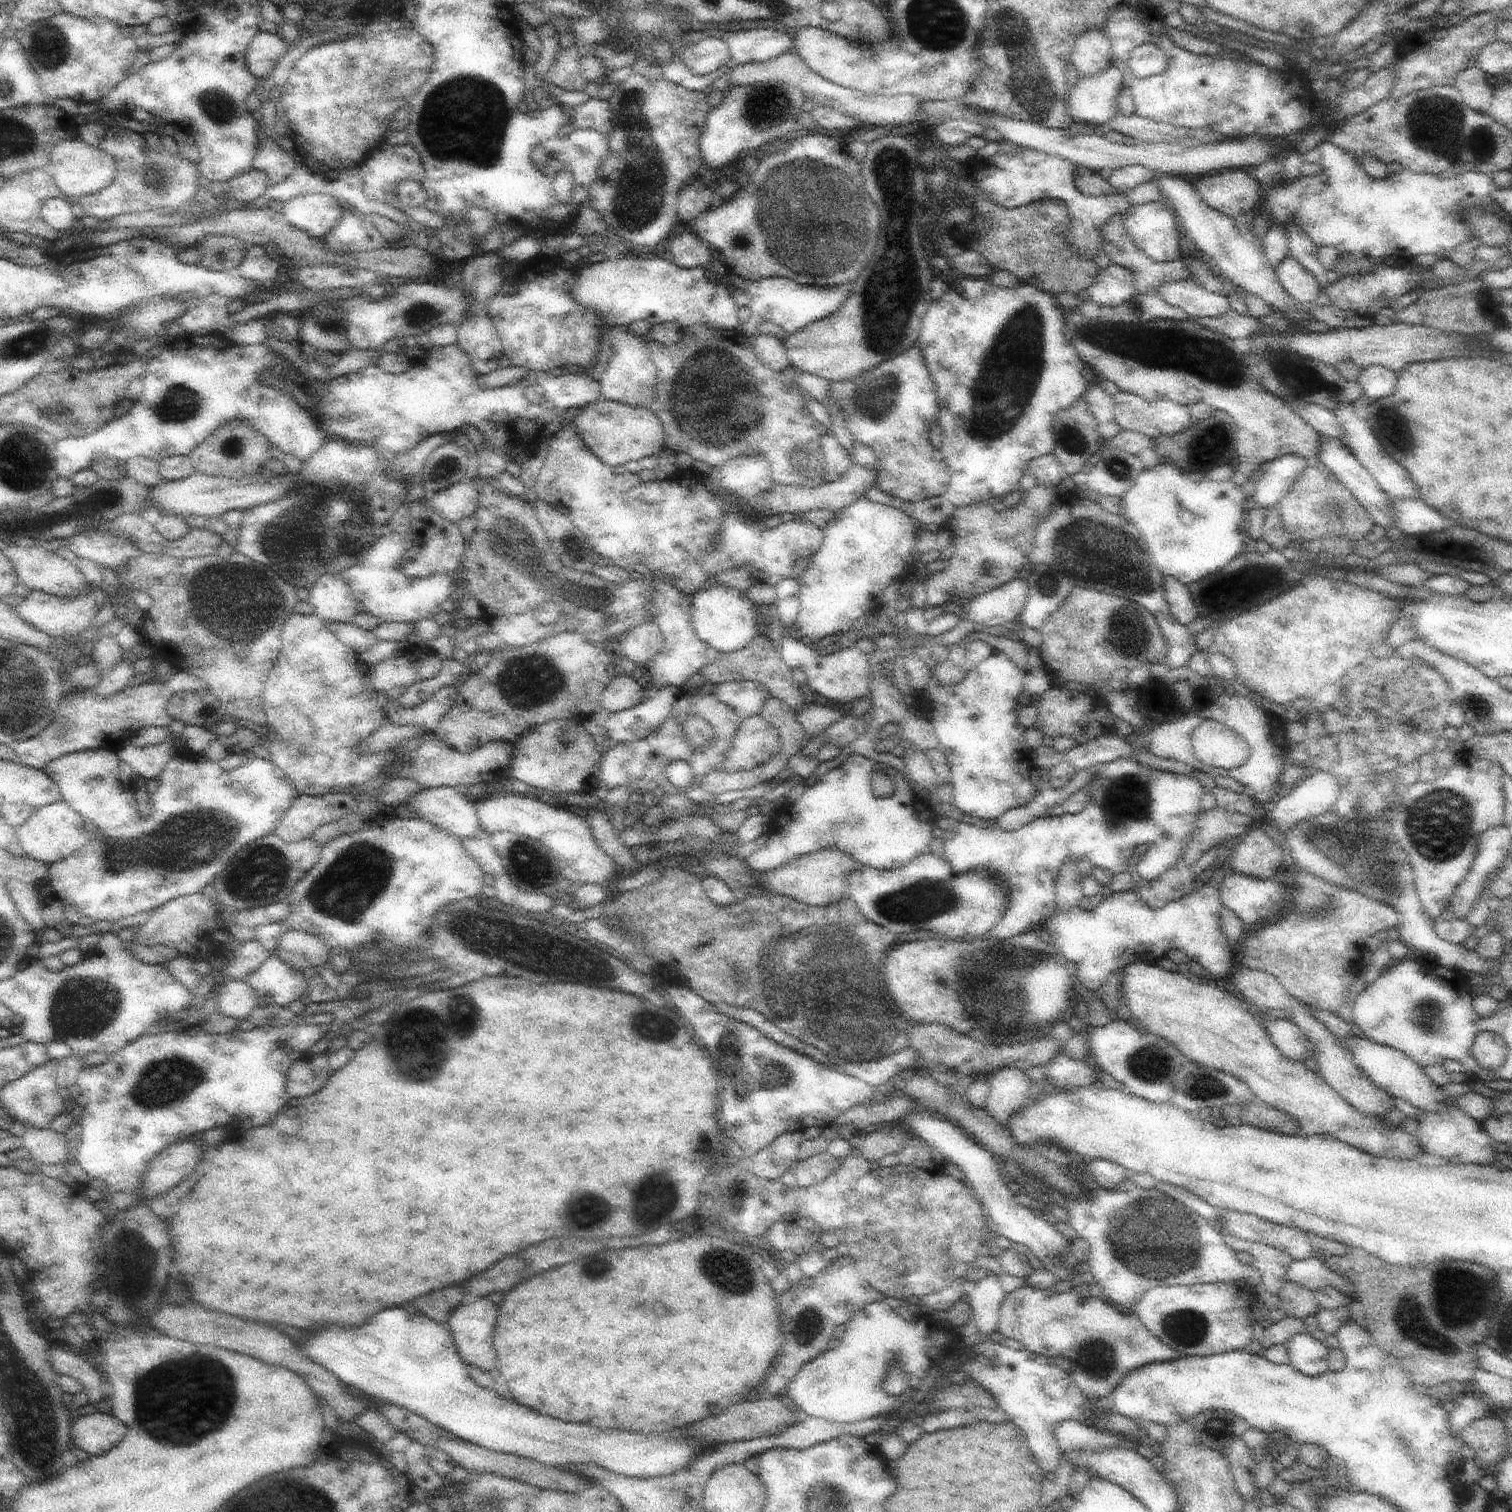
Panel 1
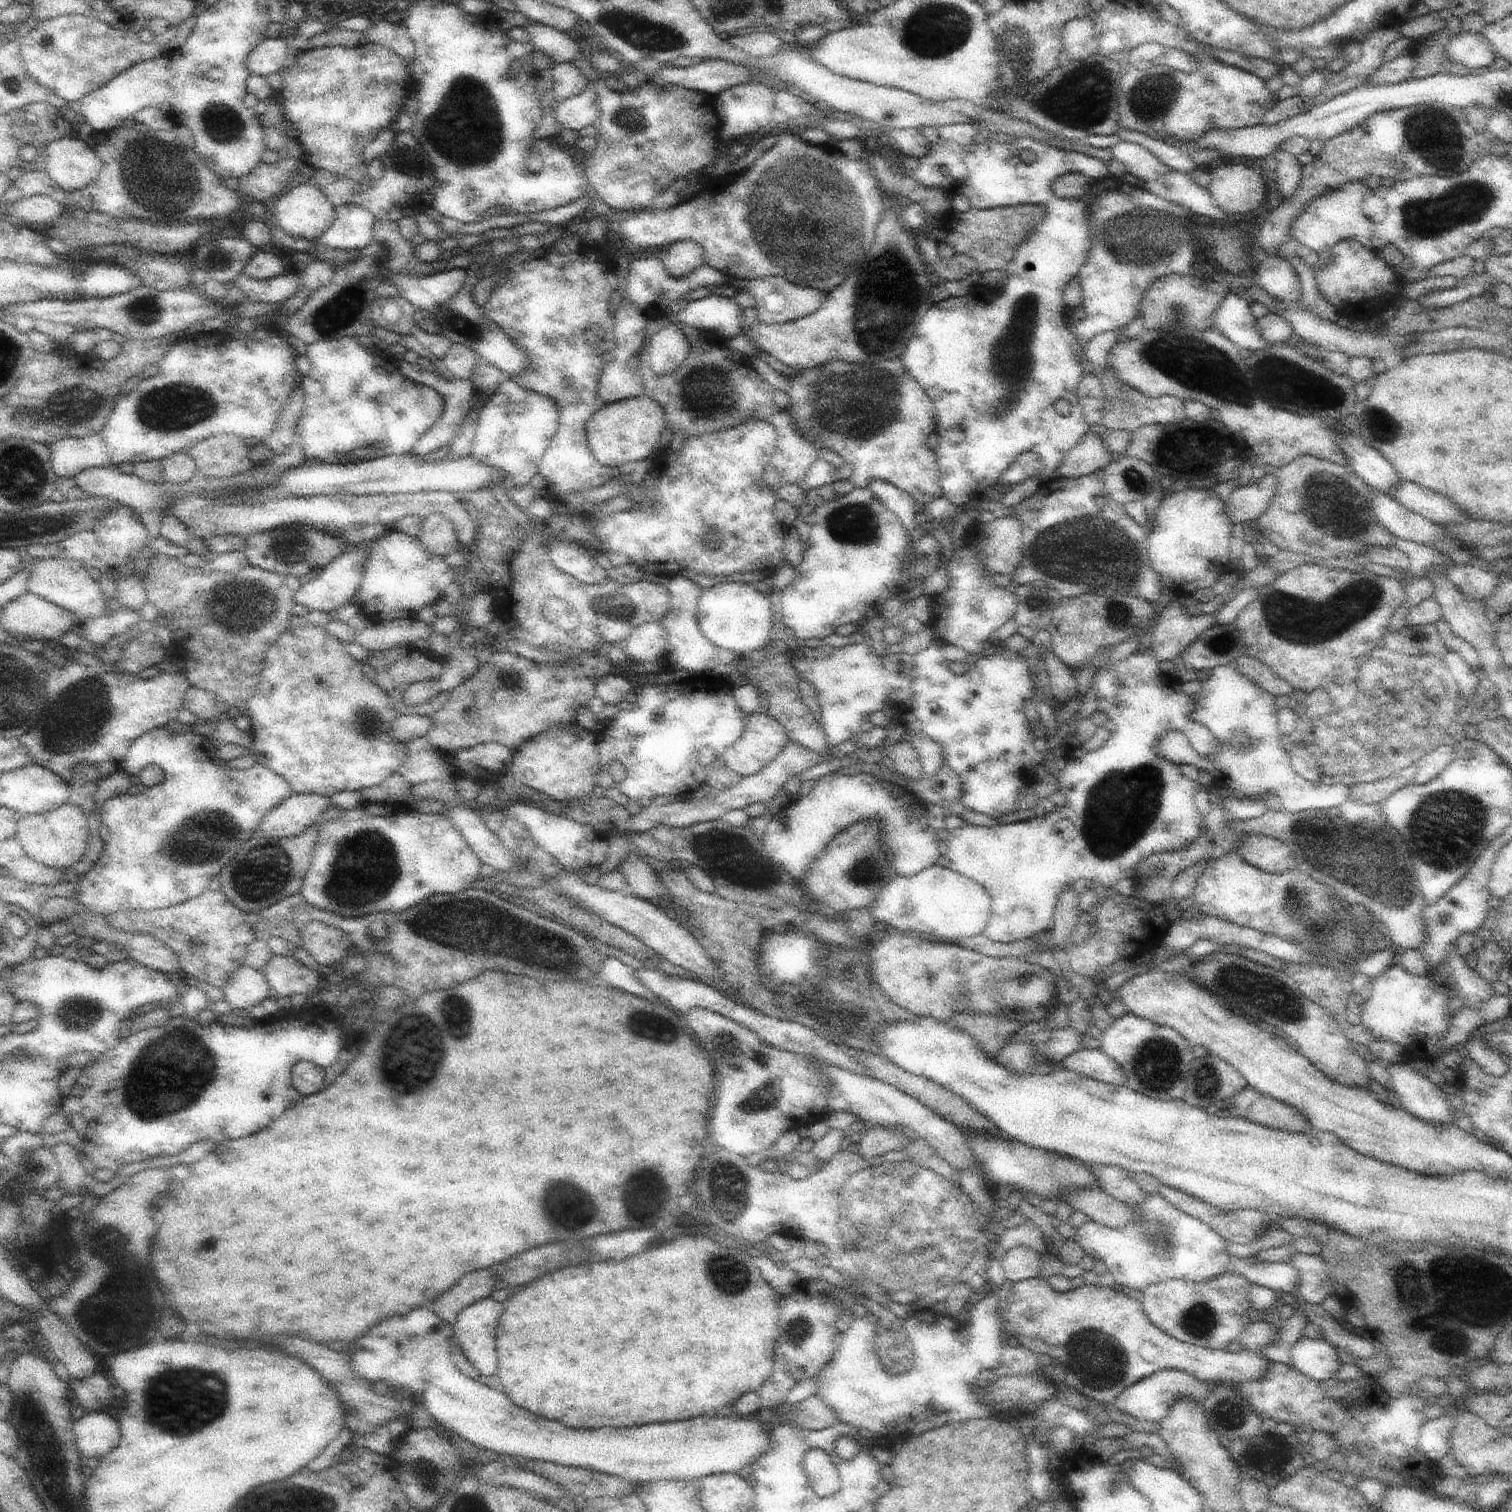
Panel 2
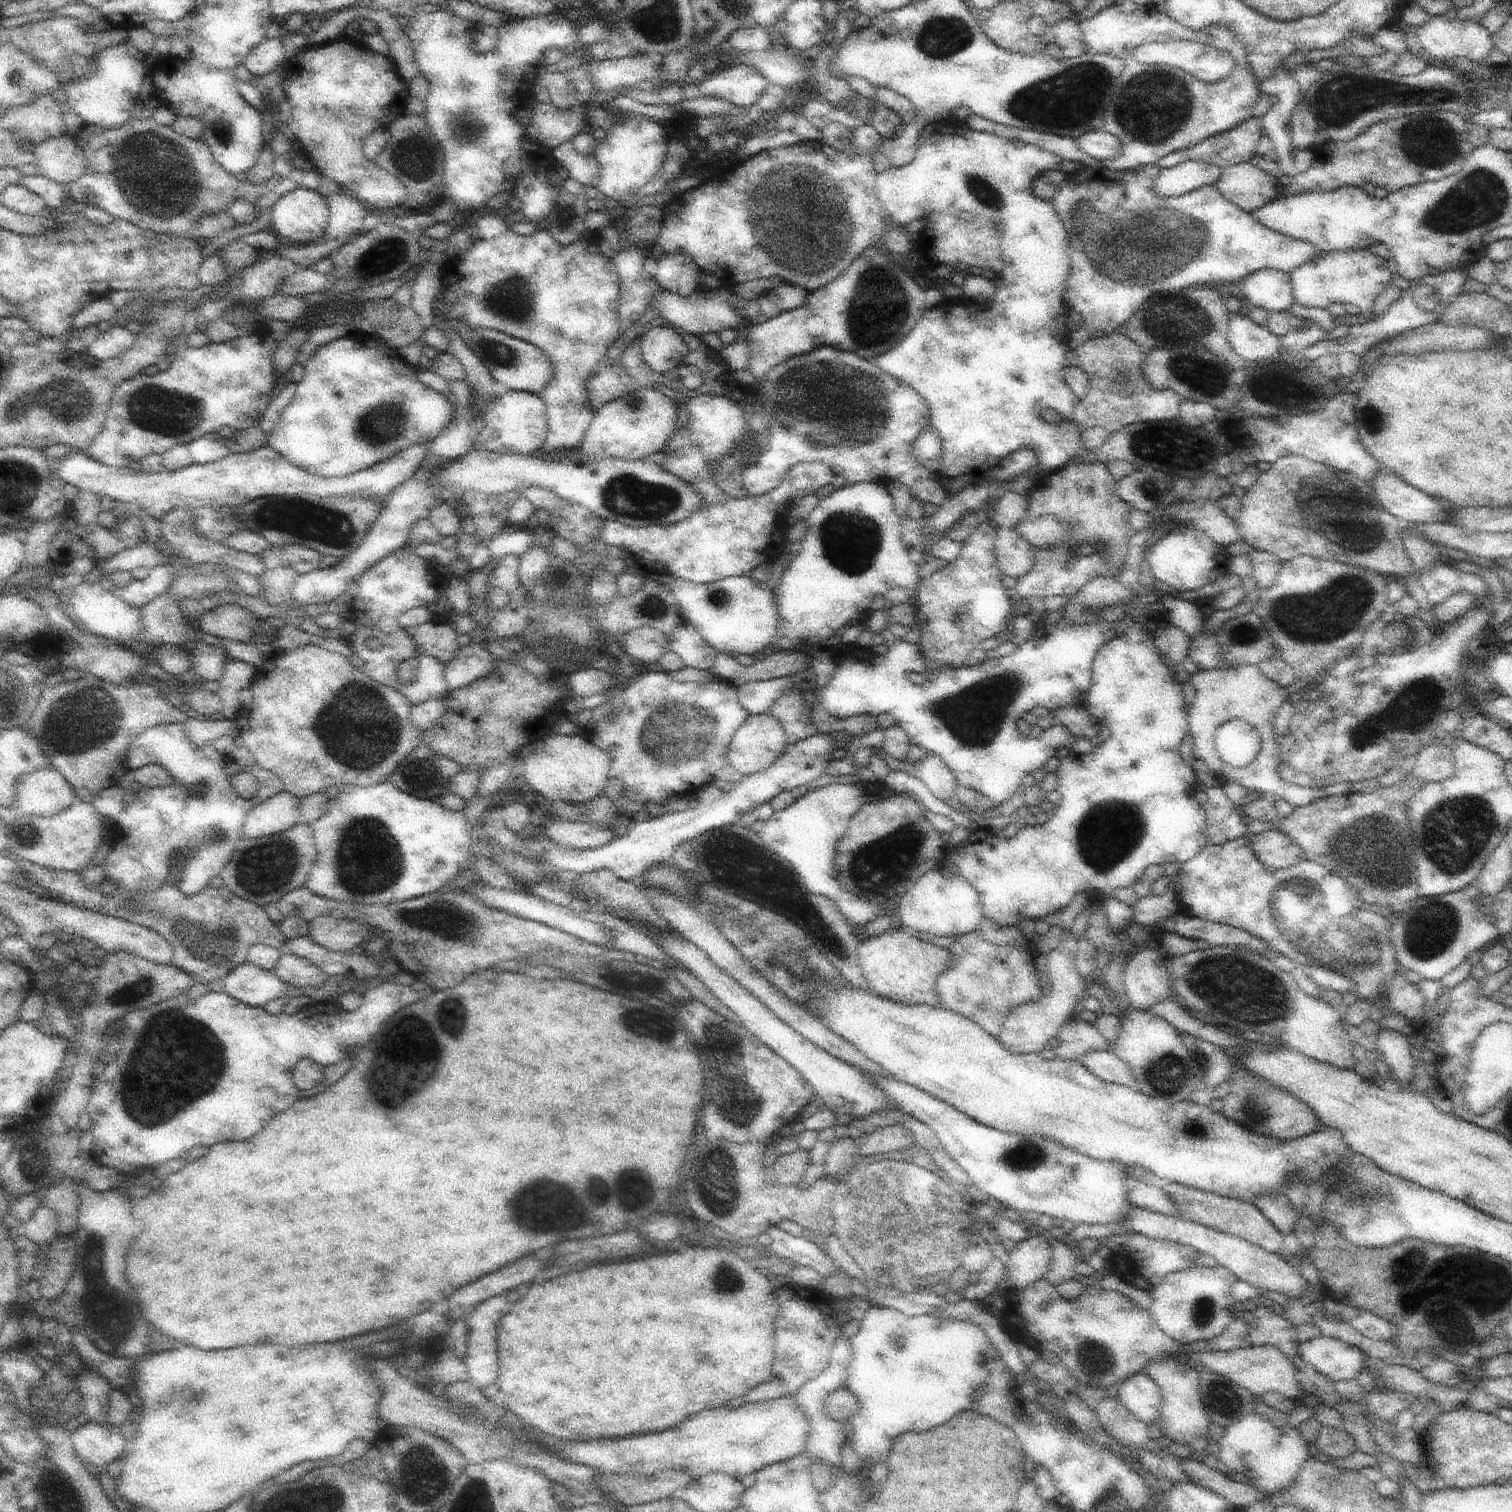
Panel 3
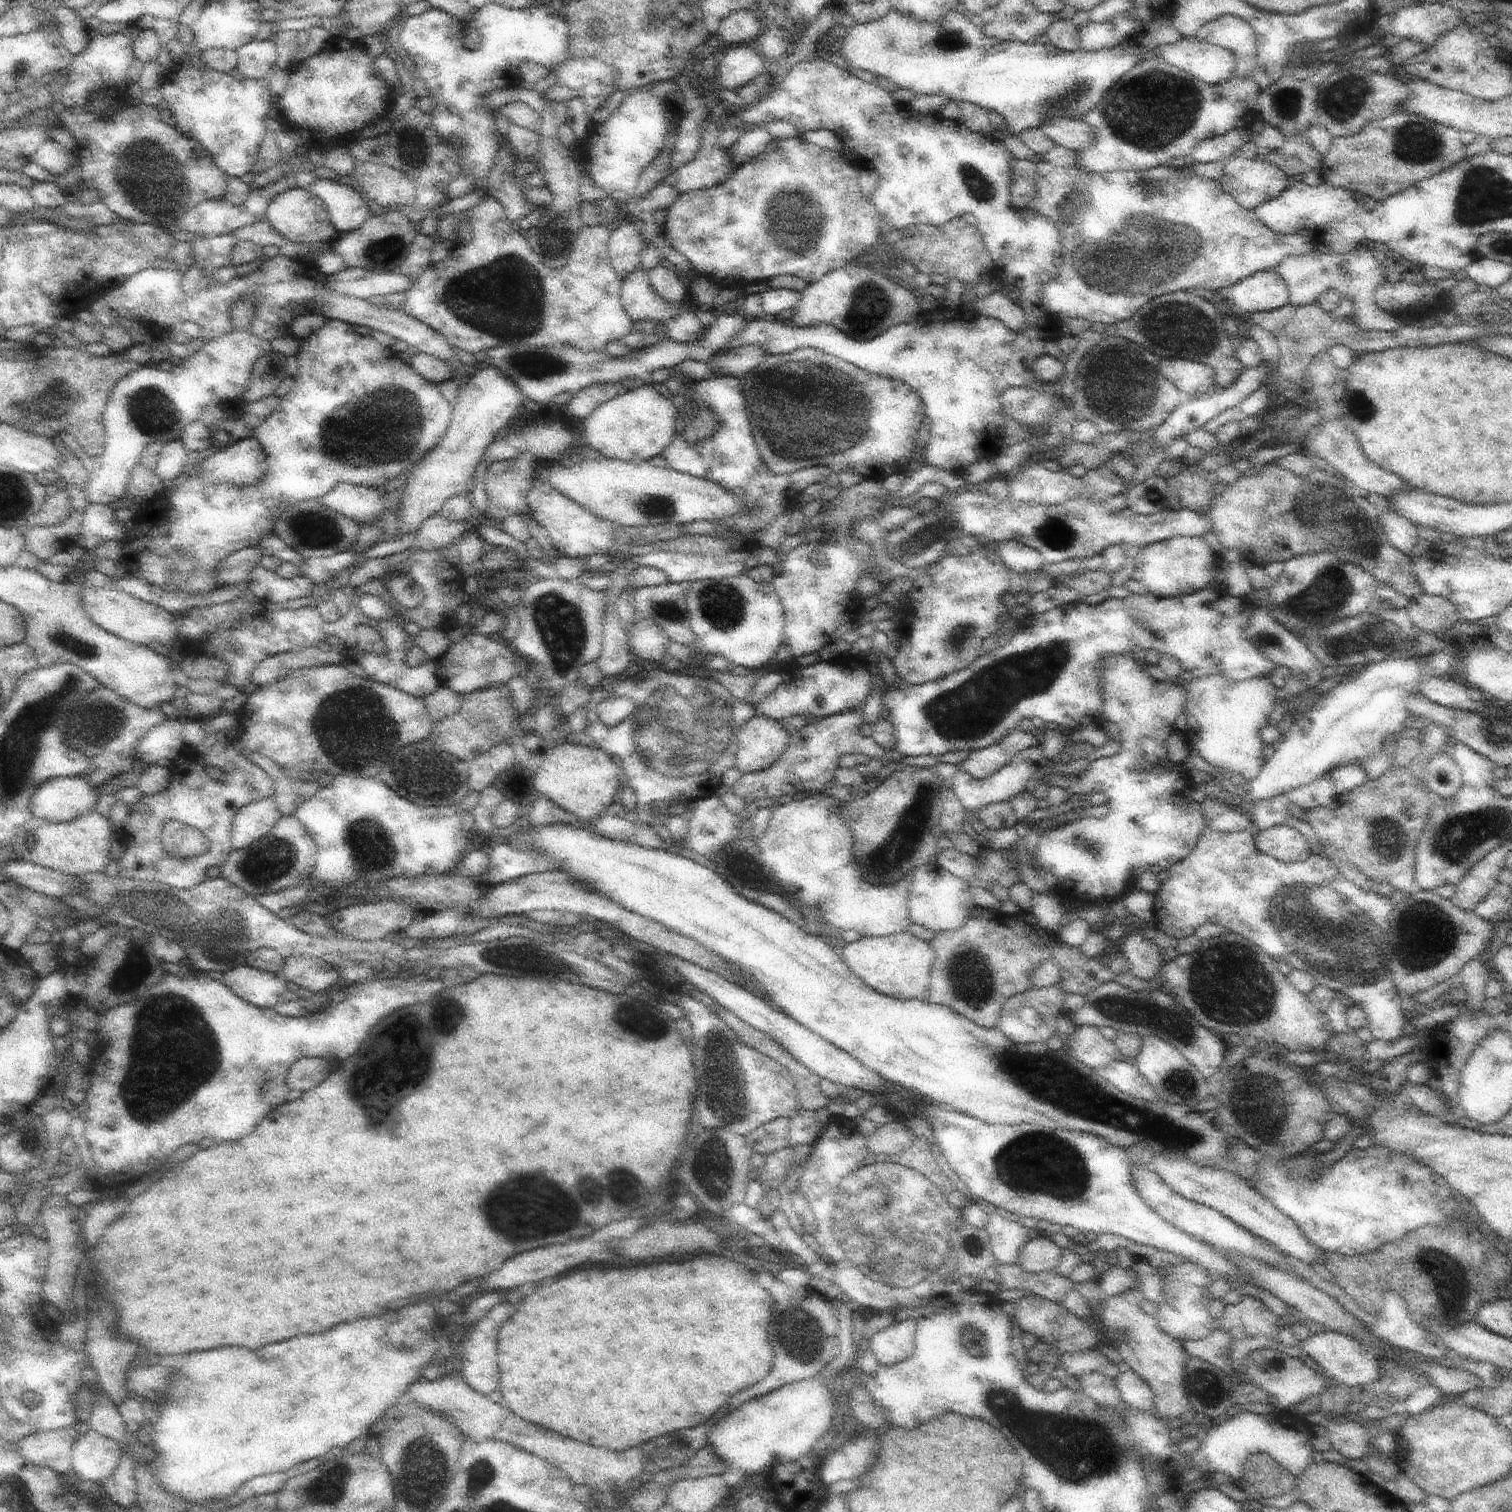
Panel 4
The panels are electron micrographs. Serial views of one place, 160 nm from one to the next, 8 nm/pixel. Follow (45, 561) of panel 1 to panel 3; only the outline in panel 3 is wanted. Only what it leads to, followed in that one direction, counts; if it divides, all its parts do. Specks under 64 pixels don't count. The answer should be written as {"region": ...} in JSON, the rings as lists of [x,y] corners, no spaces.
{"region":[[[84,578],[78,585],[76,585],[70,593],[70,604],[74,610],[74,614],[80,618],[80,622],[84,626],[88,626],[88,630],[103,636],[118,641],[123,645],[130,646],[130,644],[138,644],[141,640],[141,634],[145,633],[141,625],[141,612],[129,608],[114,591],[109,591],[104,588],[100,582],[90,582]]]}

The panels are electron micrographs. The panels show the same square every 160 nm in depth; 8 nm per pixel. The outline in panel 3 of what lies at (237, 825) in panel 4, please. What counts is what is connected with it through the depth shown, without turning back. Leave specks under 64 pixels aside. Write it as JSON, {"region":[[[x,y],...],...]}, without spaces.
{"region":[[[287,791],[264,800],[246,818],[243,837],[258,839],[285,832],[303,822],[300,799]]]}

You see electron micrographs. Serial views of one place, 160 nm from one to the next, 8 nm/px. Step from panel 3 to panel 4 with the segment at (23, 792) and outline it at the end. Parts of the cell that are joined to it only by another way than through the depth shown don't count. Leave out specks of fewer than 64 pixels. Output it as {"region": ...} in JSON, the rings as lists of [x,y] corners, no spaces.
{"region":[[[84,776],[58,777],[44,782],[33,794],[31,814],[49,821],[70,822],[95,809],[101,793]]]}

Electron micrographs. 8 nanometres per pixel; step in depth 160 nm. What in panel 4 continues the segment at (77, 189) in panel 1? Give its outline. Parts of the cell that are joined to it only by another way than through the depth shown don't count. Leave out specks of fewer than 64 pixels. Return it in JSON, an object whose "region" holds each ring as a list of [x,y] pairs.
{"region":[[[54,139],[43,142],[31,155],[32,161],[56,176],[66,174],[73,167],[76,158],[74,150],[66,149]]]}

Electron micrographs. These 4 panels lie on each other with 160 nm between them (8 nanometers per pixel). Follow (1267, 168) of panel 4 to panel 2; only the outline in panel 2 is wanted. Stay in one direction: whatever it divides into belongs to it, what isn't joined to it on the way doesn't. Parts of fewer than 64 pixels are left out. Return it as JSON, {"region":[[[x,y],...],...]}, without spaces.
{"region":[[[1242,162],[1218,165],[1210,176],[1207,190],[1214,205],[1230,214],[1254,214],[1267,202],[1263,176]]]}

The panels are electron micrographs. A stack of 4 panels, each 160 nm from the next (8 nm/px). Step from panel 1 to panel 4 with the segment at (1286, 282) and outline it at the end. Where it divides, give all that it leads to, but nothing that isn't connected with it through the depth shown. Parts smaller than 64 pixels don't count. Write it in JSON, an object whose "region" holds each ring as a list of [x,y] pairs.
{"region":[[[1277,268],[1258,271],[1226,292],[1230,292],[1236,306],[1252,313],[1281,309],[1291,299],[1290,289]]]}

